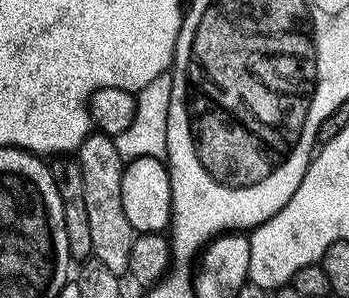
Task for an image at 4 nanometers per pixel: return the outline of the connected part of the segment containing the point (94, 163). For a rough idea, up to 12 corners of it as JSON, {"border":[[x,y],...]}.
{"border":[[115,139],[79,150],[92,255],[116,276],[137,232],[122,207],[126,161]]}

